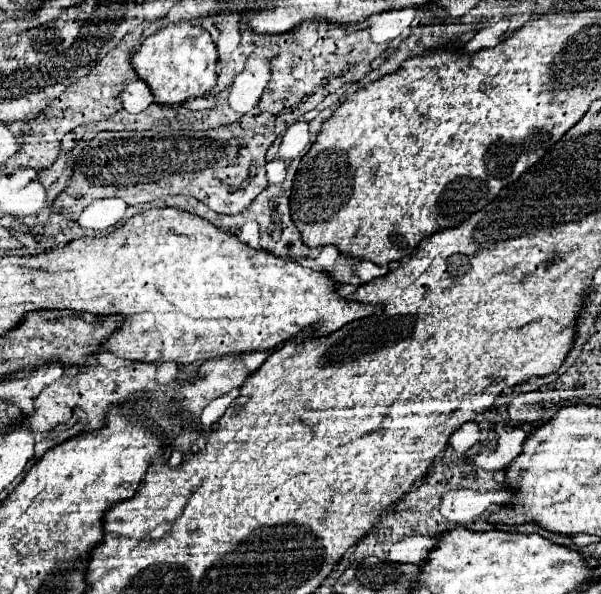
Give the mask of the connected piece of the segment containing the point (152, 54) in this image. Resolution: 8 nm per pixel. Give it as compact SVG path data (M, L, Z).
M170 22L162 26L132 56L132 68L150 86L156 102L170 106L208 94L216 84L216 62L216 44L198 22Z

